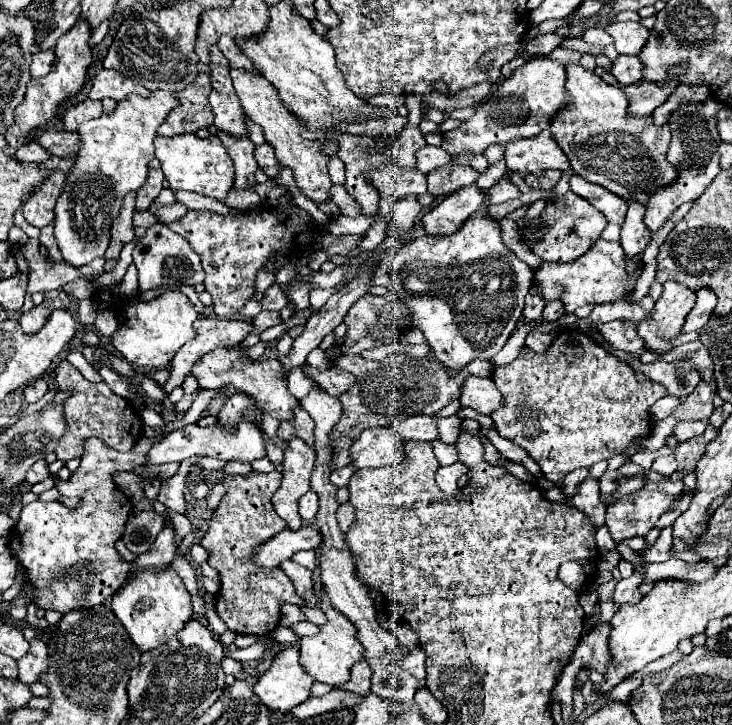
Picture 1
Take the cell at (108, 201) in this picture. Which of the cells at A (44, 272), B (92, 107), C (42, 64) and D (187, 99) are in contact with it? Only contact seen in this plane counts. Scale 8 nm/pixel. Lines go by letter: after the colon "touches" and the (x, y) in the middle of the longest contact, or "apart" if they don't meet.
A: touches (83, 265)
B: touches (88, 120)
C: apart
D: touches (168, 112)

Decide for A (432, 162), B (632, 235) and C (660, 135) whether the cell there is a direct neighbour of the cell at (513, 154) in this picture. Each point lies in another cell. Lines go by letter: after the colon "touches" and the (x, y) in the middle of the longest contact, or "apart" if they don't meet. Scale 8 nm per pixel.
A: apart
B: apart
C: touches (560, 146)

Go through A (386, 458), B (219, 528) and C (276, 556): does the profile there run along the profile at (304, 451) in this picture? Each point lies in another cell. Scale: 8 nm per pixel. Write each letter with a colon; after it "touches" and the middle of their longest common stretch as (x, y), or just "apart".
A: apart
B: touches (274, 507)
C: touches (295, 529)

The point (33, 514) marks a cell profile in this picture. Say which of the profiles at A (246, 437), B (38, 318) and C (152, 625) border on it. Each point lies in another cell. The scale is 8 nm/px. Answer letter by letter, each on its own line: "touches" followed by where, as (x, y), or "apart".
A: touches (151, 447)
B: apart
C: touches (120, 588)

